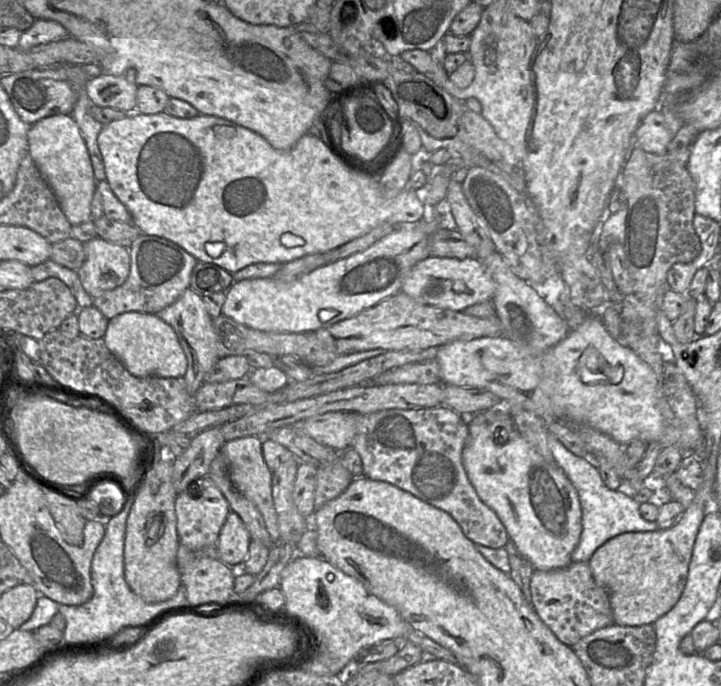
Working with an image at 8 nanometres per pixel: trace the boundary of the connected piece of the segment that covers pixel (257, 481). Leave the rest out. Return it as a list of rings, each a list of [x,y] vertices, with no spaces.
[[[247,436],[234,439],[222,447],[222,453],[226,458],[230,479],[235,489],[250,500],[262,515],[267,531],[276,544],[280,539],[278,519],[272,498],[272,472],[267,466],[262,453],[263,438],[259,436]]]

